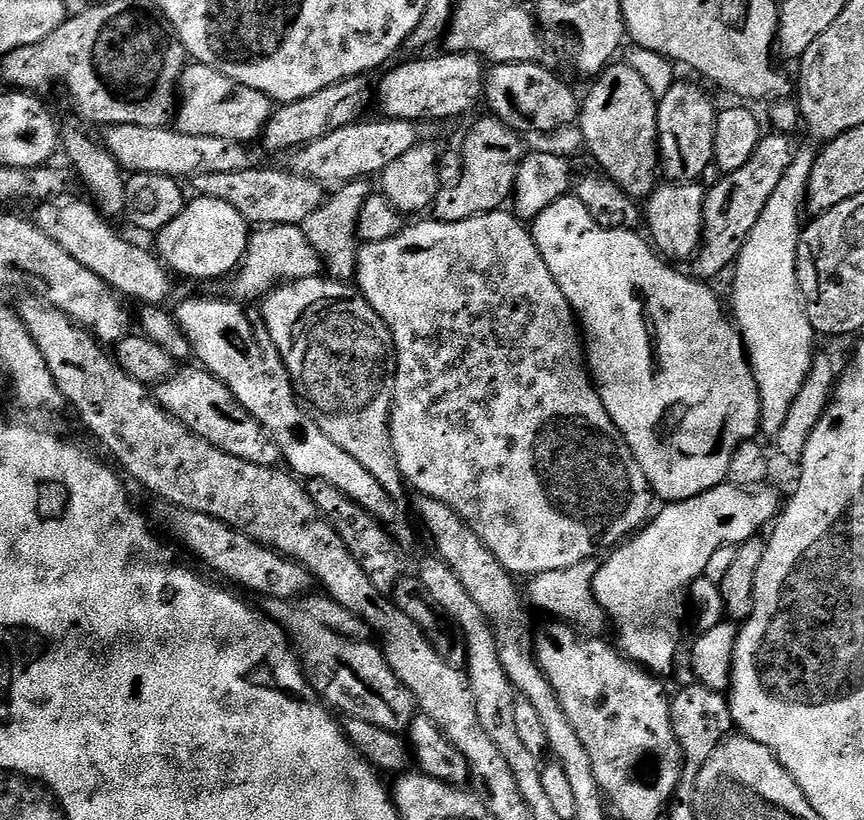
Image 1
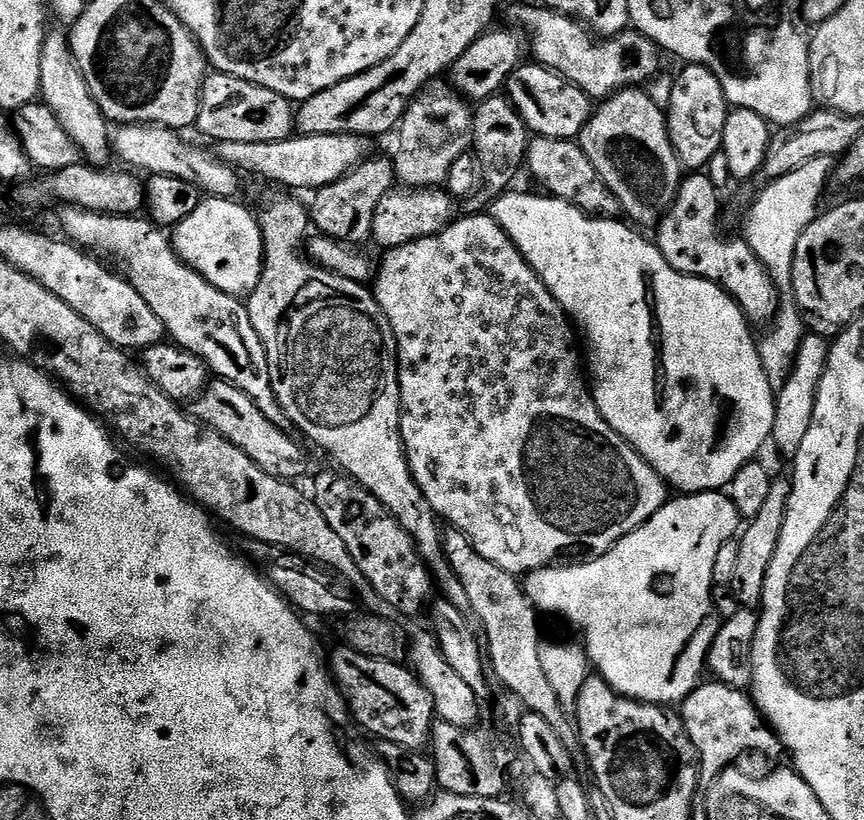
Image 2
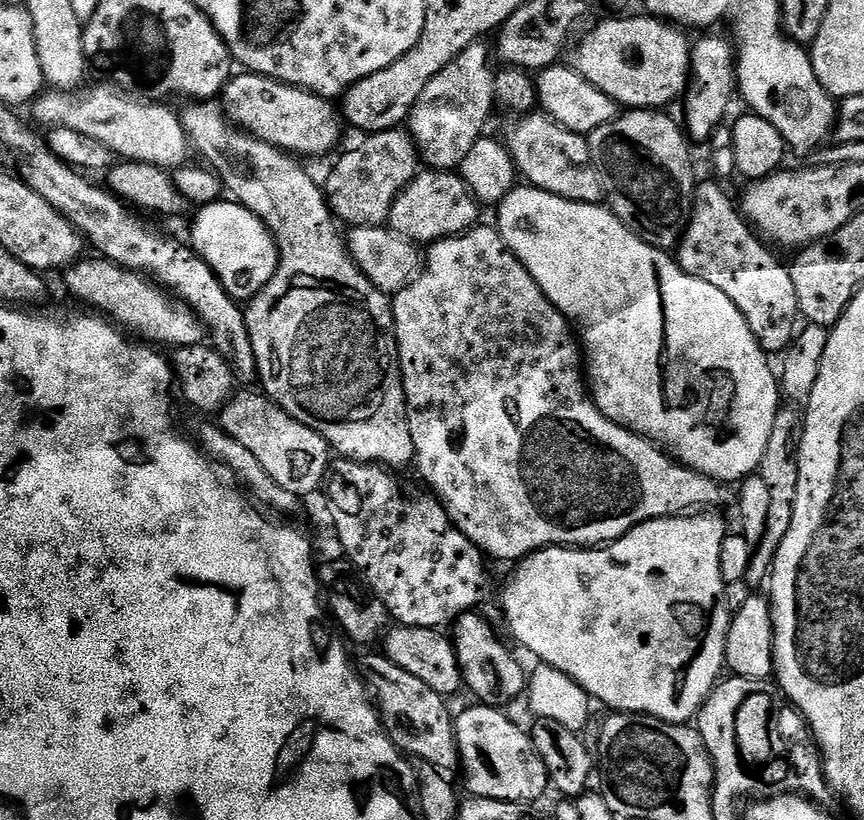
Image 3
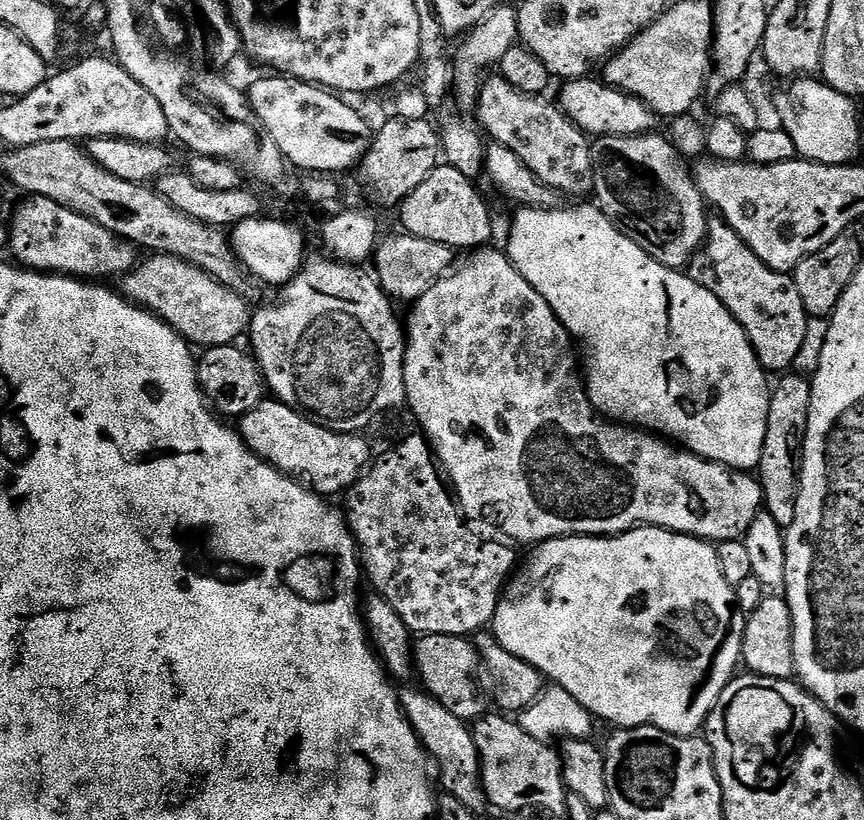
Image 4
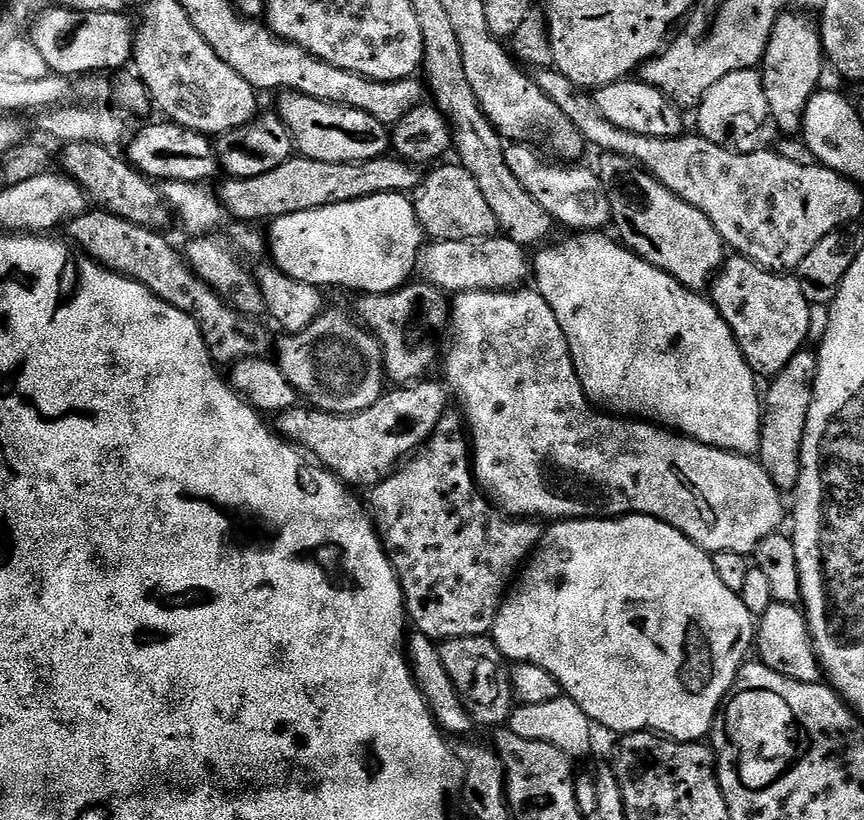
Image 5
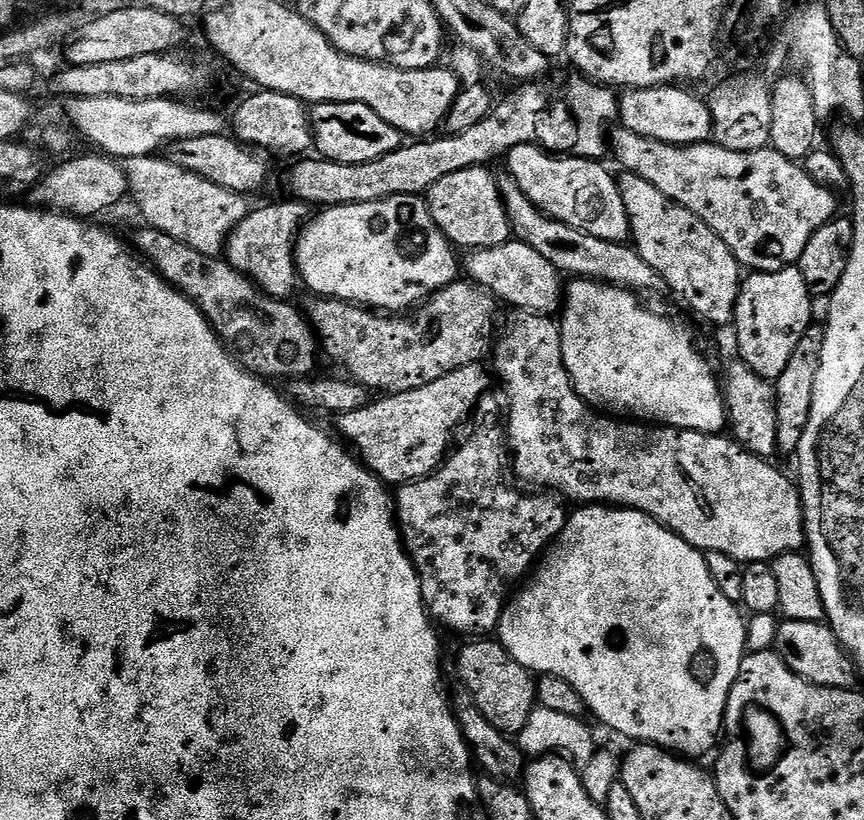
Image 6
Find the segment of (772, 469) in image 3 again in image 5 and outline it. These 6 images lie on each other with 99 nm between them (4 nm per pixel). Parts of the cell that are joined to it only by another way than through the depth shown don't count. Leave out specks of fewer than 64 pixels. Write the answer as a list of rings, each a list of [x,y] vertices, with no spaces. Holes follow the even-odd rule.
[[[801,350],[786,362],[777,376],[771,377],[768,393],[762,396],[763,416],[760,418],[761,442],[758,451],[760,465],[770,474],[770,482],[782,494],[795,493],[800,481],[800,455],[806,434],[806,422],[810,418],[812,391],[816,385],[816,375],[820,365],[815,351]]]

